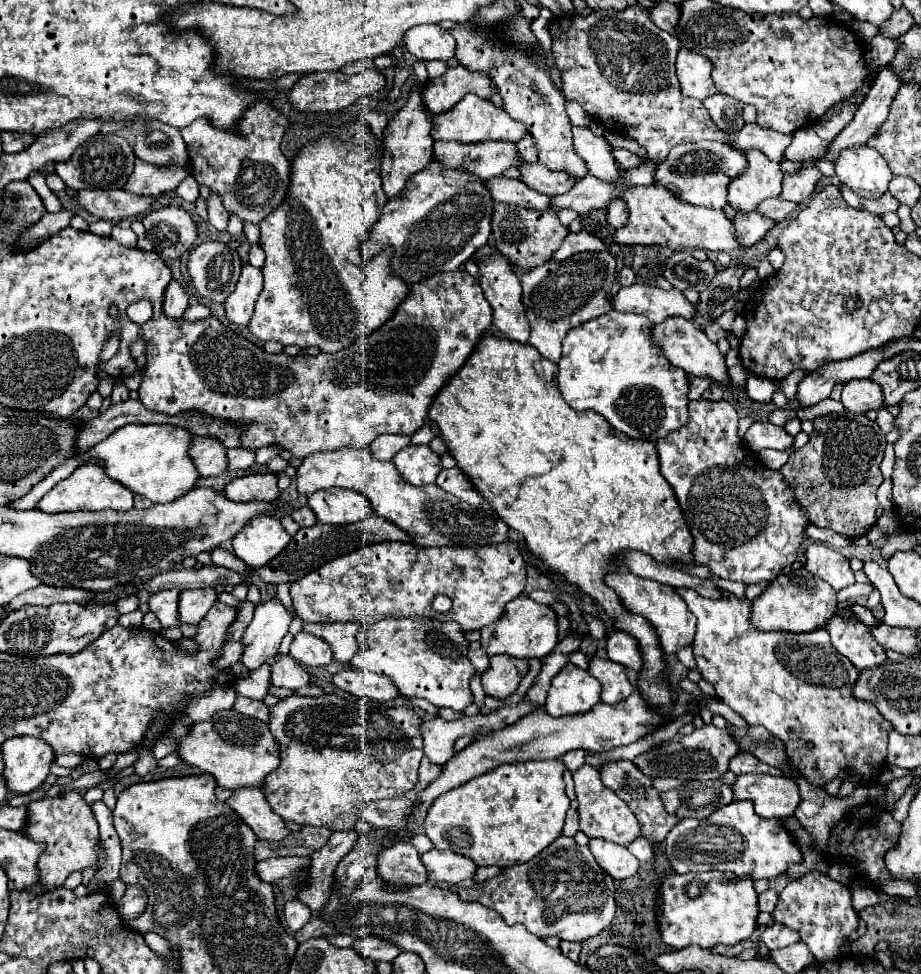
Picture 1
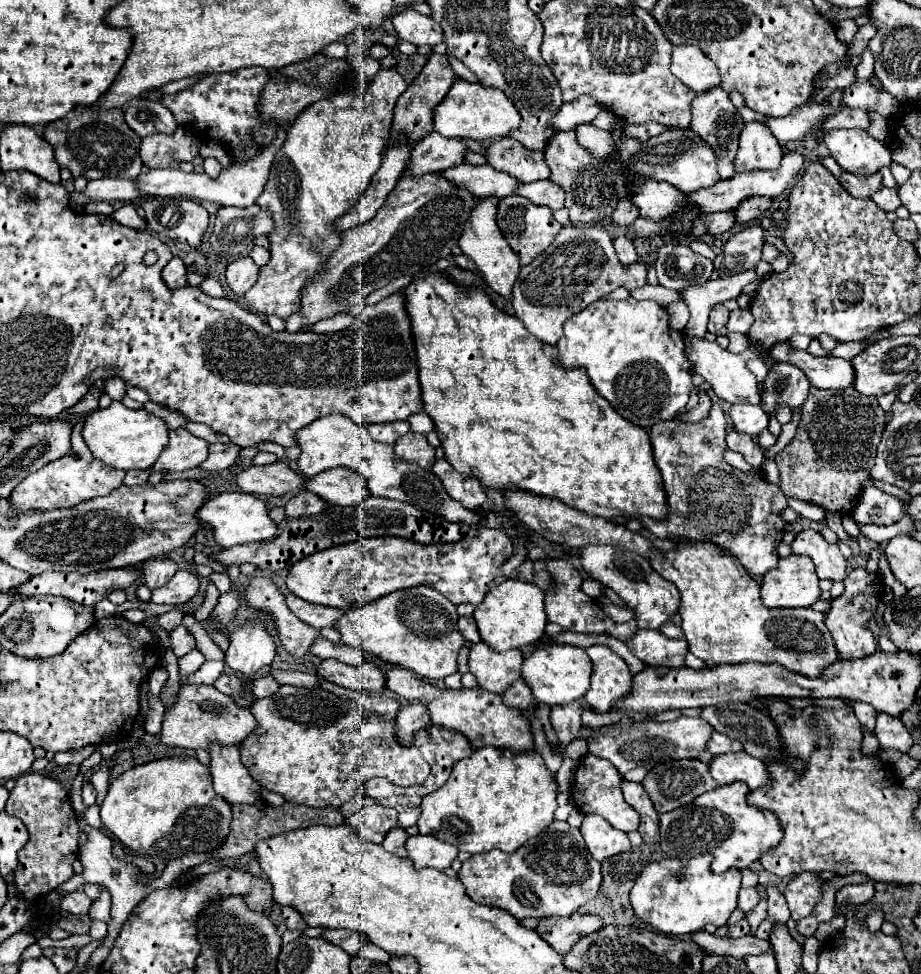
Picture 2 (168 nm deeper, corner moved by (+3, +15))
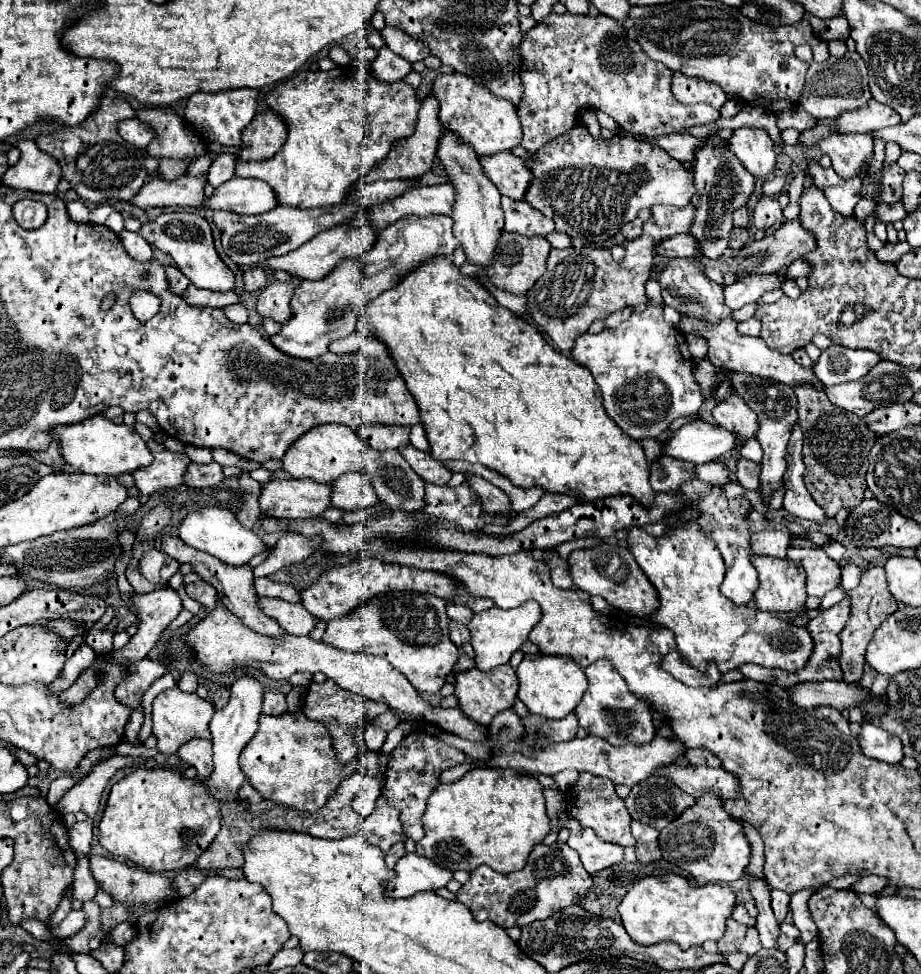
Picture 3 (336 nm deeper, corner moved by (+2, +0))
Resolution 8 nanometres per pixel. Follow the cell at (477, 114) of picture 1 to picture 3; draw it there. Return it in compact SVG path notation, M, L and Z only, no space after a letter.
M457 72L439 74L433 84L433 94L441 104L439 122L443 130L457 134L459 142L471 146L477 156L497 154L521 146L521 122L517 108L509 100L493 96L487 88L481 88L477 82Z

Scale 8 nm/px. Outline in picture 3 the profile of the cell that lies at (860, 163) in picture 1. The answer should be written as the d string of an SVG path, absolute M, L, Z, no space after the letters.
M833 134L819 142L841 178L861 178L873 160L873 138L869 134Z

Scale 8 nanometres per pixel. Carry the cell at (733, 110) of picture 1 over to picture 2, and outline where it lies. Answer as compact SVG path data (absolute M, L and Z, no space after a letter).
M712 89L712 93L704 93L698 95L692 101L692 121L690 121L690 129L702 139L702 143L706 143L718 161L718 175L720 179L730 179L734 175L734 157L738 151L738 137L740 137L740 129L744 127L742 117L738 117L736 107L730 103L728 93L724 89Z

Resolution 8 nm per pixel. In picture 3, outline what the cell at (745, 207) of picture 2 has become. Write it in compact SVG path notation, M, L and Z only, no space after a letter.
M733 226L731 230L731 238L729 238L729 248L733 250L741 250L749 240L749 230L747 228L737 228Z

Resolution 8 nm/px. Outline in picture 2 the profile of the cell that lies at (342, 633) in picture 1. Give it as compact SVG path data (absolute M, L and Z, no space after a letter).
M288 593L286 595L286 605L288 609L304 623L316 627L316 629L322 629L322 627L332 627L336 623L336 617L340 617L340 609L334 609L334 607L324 607L324 605L314 605L314 603L308 603L300 597L296 597L294 593Z

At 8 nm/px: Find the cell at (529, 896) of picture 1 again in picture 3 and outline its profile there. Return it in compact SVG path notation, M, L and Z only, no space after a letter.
M555 842L551 846L537 844L529 854L527 864L509 874L493 872L489 866L481 866L471 872L471 878L457 892L457 900L469 906L473 916L483 922L491 920L501 928L523 928L535 920L545 920L553 912L559 912L575 902L581 902L593 886L593 878L585 872L577 852L565 842Z

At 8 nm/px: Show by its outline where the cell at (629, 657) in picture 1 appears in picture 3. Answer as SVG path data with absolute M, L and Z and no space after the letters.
M673 650L661 658L661 668L665 672L669 672L673 678L677 678L689 686L713 686L715 682L719 682L719 672L713 664L709 664L707 674L701 674L701 672L697 672L697 668L687 664L687 660L683 660L683 656L677 650Z

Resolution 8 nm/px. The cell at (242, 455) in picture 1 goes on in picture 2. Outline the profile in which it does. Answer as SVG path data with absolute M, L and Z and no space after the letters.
M222 443L210 445L208 459L200 463L200 469L204 469L204 471L222 471L222 469L228 469L230 465L236 463L238 451L240 451L240 447L236 447L236 445L222 445Z

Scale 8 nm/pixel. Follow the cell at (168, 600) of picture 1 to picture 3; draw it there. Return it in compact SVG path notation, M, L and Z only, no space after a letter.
M155 548L145 552L139 566L139 572L143 574L143 578L147 578L155 586L165 586L177 570L179 570L179 562Z

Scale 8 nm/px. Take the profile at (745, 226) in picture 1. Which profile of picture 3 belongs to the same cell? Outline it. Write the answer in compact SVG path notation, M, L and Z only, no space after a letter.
M677 234L677 236L671 236L669 240L663 240L657 246L657 254L669 256L669 258L675 258L675 256L681 256L681 258L697 258L701 254L701 248L699 248L695 236Z

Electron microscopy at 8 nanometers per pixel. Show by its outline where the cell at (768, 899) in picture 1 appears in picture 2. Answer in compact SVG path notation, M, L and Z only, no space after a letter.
M750 887L750 889L740 889L740 895L738 895L738 909L742 909L744 913L748 913L750 909L754 909L758 905L760 897L758 897L758 891L756 887Z

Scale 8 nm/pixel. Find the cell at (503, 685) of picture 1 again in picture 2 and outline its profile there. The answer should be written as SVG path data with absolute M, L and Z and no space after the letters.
M482 641L470 647L468 669L476 677L478 687L490 693L502 695L516 679L520 679L520 667L522 653L518 649L496 653Z

